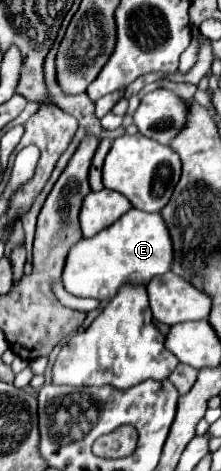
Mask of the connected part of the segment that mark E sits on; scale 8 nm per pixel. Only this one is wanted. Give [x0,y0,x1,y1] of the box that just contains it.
[62,209,172,301]

